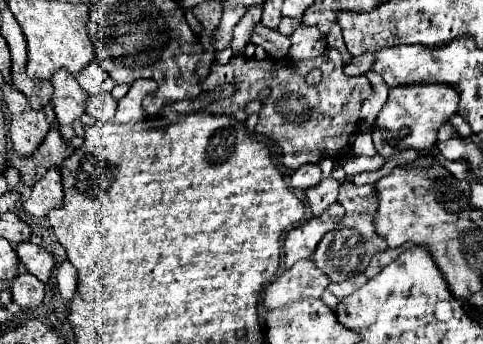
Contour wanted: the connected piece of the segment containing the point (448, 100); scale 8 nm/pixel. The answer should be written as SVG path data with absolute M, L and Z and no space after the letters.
M397 86L389 90L389 100L377 116L377 126L381 130L397 132L399 128L409 128L409 134L401 140L399 148L431 150L437 142L437 130L457 112L457 90L451 86Z

